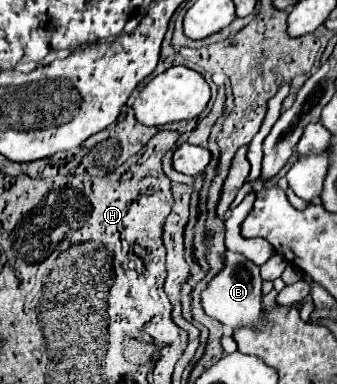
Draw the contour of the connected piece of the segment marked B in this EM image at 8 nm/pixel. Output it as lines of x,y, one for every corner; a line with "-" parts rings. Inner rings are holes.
228,251
224,253
224,267
220,273
216,273
208,287
200,293
202,309
208,317
218,319
222,325
228,329
238,329
238,327
256,327
260,325
262,317
262,279
260,276
260,267
246,259
240,253

